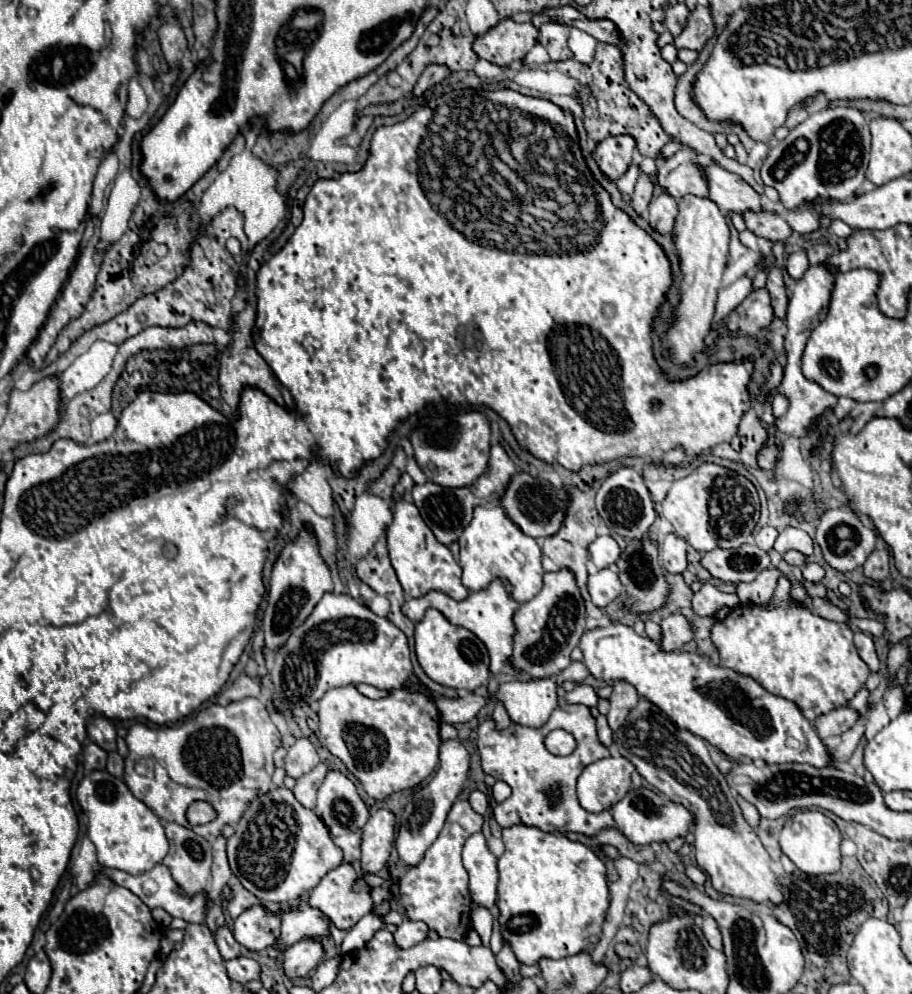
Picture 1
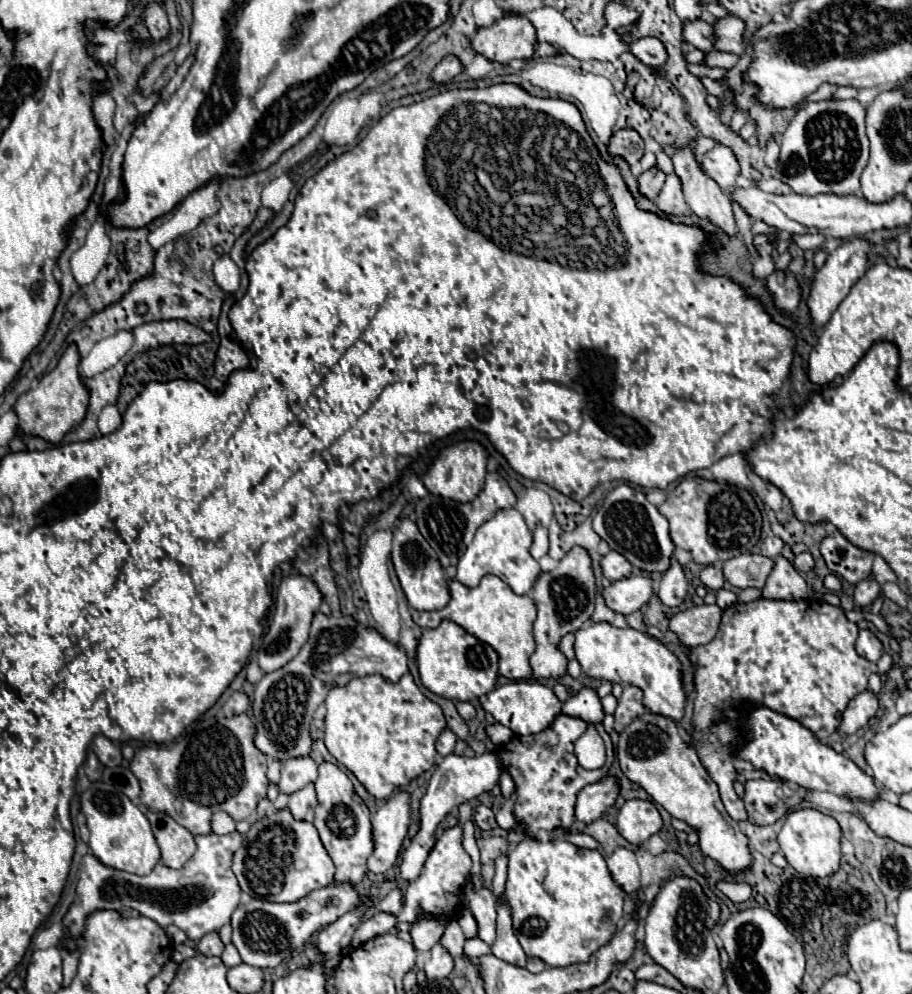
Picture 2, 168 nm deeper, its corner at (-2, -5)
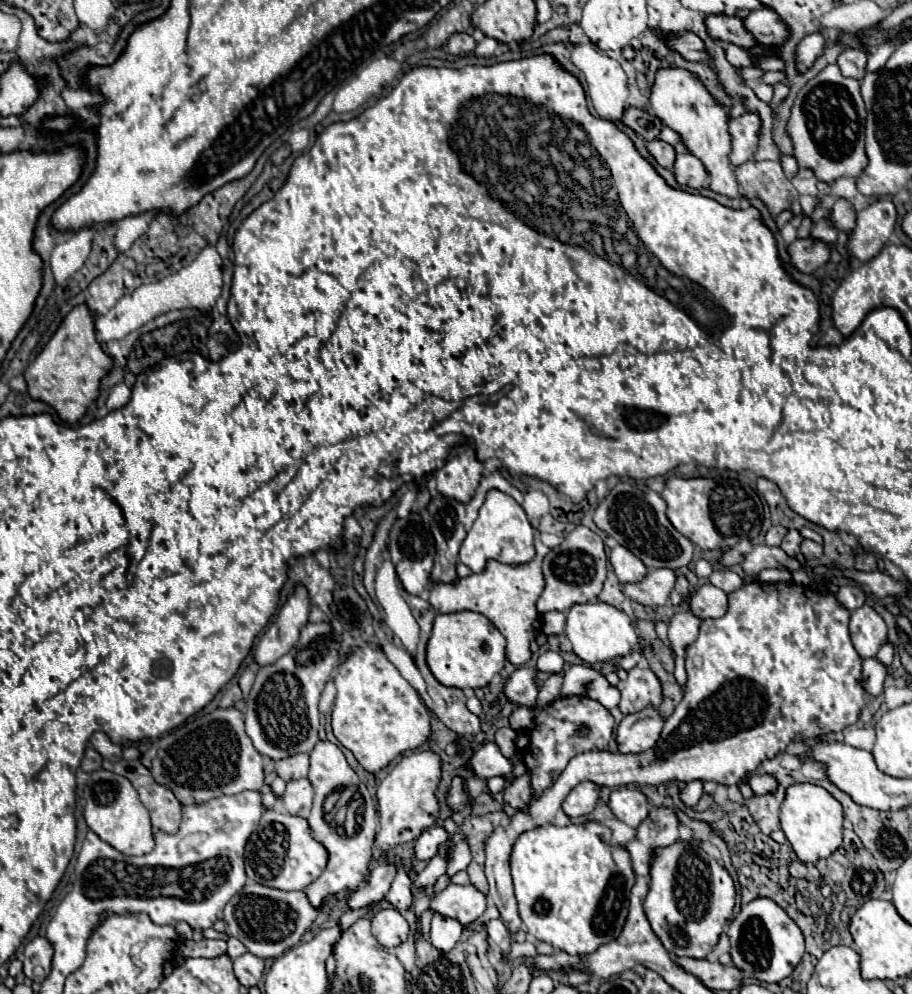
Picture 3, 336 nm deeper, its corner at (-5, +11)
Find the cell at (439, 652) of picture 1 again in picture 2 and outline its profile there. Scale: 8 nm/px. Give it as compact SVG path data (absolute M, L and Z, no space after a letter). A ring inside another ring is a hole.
M443 620L433 630L423 630L423 636L417 646L417 666L421 682L427 690L443 698L457 698L463 702L471 702L475 698L489 694L495 688L499 676L497 652L451 620Z

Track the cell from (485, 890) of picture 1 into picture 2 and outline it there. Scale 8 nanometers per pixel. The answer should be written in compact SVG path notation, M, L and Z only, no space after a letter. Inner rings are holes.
M467 886L465 888L465 906L473 912L477 924L479 924L479 938L493 946L495 942L495 898L487 888L473 888Z

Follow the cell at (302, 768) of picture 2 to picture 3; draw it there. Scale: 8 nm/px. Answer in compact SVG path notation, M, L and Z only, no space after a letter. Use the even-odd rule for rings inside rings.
M308 754L288 756L288 758L276 762L276 774L286 782L296 780L296 778L304 778L304 776L308 776L308 764L310 764Z

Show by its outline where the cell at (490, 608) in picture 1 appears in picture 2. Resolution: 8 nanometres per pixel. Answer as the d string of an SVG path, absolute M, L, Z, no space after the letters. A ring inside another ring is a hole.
M487 574L481 578L481 584L475 588L463 586L457 580L449 582L449 604L443 610L433 612L417 612L411 610L413 620L421 628L437 628L441 620L453 620L461 628L465 628L469 634L477 636L479 640L491 644L499 654L499 674L511 680L527 680L531 678L531 666L529 656L535 652L535 640L531 626L535 622L535 602L531 596L519 596L515 594L501 578Z

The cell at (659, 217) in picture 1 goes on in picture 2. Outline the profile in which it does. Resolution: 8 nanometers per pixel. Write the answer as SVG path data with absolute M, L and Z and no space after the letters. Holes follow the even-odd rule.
M667 174L665 186L661 190L661 194L657 196L655 204L667 212L667 214L683 214L689 212L689 206L683 198L683 190L681 190L681 180L677 174Z

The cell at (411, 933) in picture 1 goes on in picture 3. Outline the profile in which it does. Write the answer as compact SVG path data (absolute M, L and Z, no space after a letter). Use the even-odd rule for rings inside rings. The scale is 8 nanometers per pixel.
M450 884L446 890L442 890L430 900L432 914L454 918L460 924L468 924L480 918L484 910L486 910L486 896L478 892L474 886Z

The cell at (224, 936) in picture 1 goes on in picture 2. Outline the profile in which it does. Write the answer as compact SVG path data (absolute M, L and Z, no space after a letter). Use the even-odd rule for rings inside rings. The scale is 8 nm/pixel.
M227 944L225 946L225 952L221 954L221 960L223 960L223 964L227 968L233 968L233 966L241 964L241 956L239 956L239 952L237 952L237 948L233 944Z

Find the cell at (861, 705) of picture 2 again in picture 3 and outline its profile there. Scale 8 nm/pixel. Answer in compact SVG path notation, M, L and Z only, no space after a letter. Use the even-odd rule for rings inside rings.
M876 658L864 660L862 666L862 680L864 680L864 690L868 696L880 696L884 690L884 680L886 680L886 666L882 666Z

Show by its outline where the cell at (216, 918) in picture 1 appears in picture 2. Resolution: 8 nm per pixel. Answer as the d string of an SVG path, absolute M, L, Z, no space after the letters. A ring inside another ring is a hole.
M217 932L209 934L209 936L203 936L197 944L197 950L203 954L203 956L221 956L223 952L223 942L219 938Z

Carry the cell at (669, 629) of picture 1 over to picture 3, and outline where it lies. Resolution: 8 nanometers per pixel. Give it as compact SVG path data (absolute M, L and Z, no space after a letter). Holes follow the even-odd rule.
M712 584L700 586L694 592L694 596L690 598L690 612L694 616L698 616L700 620L720 618L720 616L724 616L726 608L728 608L726 592L722 592L720 588L716 588Z

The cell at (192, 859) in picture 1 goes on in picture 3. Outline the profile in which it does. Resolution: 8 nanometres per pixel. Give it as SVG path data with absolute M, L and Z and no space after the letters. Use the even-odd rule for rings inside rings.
M152 784L148 788L138 788L142 804L148 808L154 828L162 832L176 832L180 828L182 820L182 804L176 800L170 788L164 788L160 784Z

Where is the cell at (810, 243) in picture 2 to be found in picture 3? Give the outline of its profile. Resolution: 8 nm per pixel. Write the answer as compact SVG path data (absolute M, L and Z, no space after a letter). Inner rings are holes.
M840 198L840 200L836 200L836 208L832 208L832 212L828 214L828 218L836 224L836 228L838 230L842 230L842 232L852 232L852 228L854 228L854 218L856 218L856 210L854 210L854 206L852 206L852 202L848 202L848 200L844 200L844 198Z

